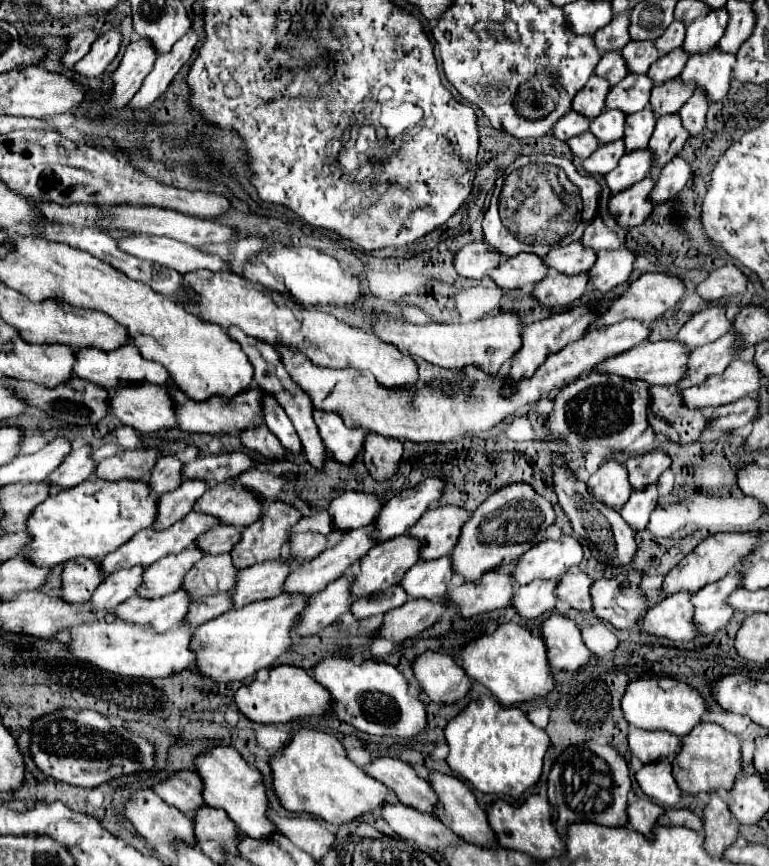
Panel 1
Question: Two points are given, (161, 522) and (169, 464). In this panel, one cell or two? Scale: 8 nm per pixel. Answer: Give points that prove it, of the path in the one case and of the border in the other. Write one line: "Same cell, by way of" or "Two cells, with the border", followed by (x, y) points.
Two cells, with the border (158, 498), (164, 495), (164, 493), (169, 493), (171, 490), (178, 489), (178, 487), (186, 479)

